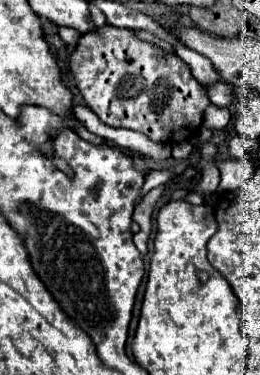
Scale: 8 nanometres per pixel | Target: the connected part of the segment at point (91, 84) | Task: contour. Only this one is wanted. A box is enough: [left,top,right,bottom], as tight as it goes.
[69,25,211,143]

